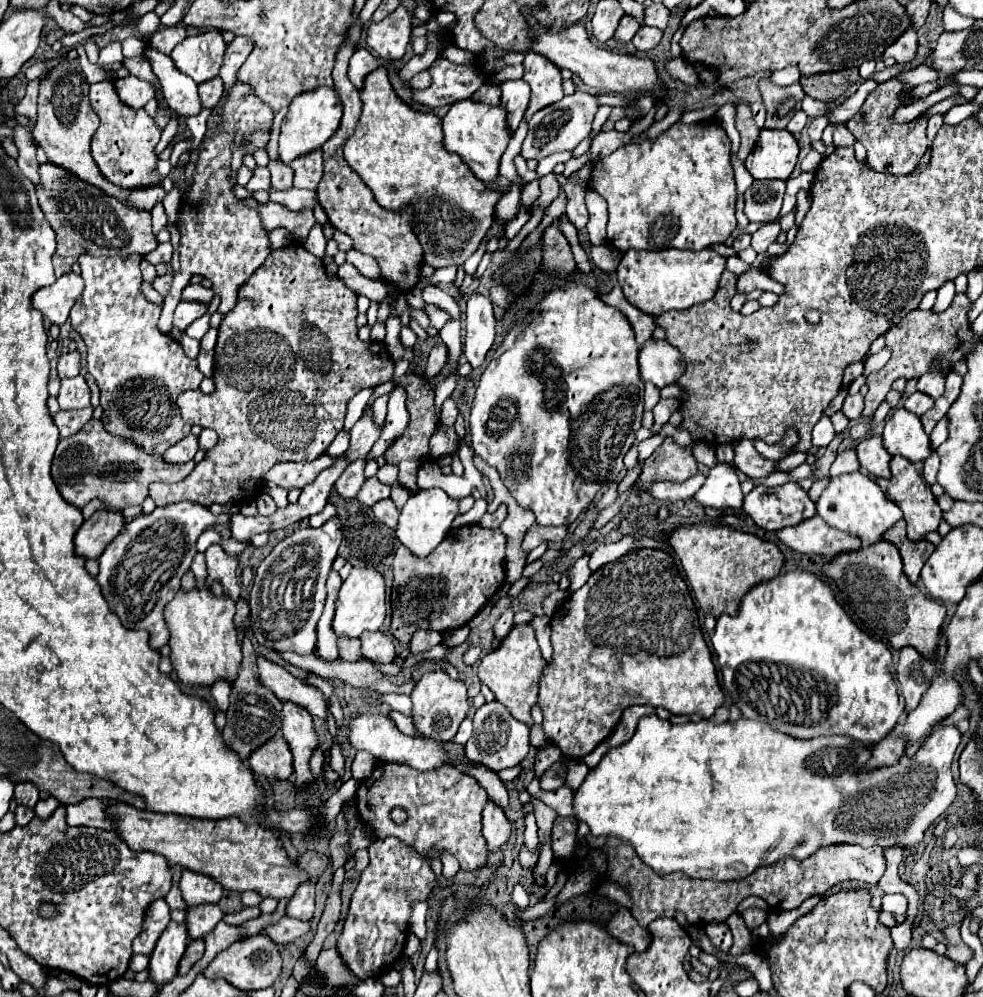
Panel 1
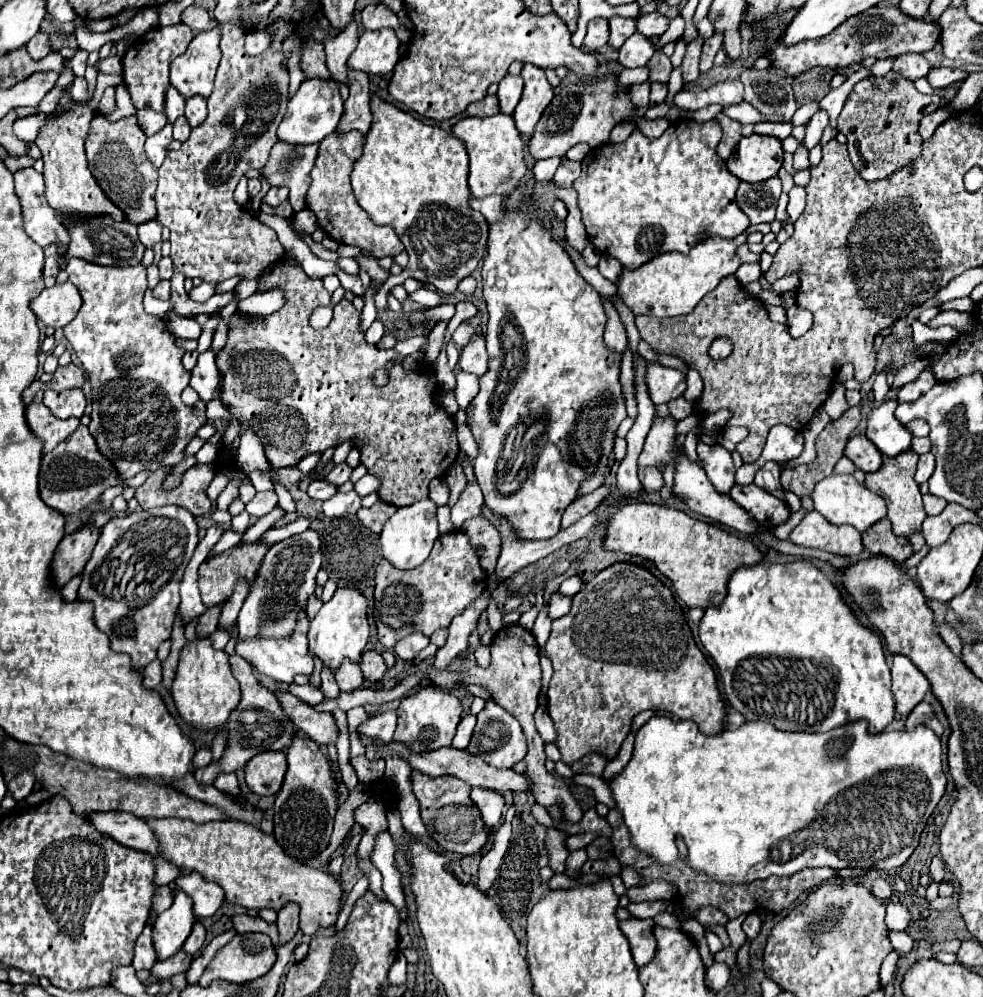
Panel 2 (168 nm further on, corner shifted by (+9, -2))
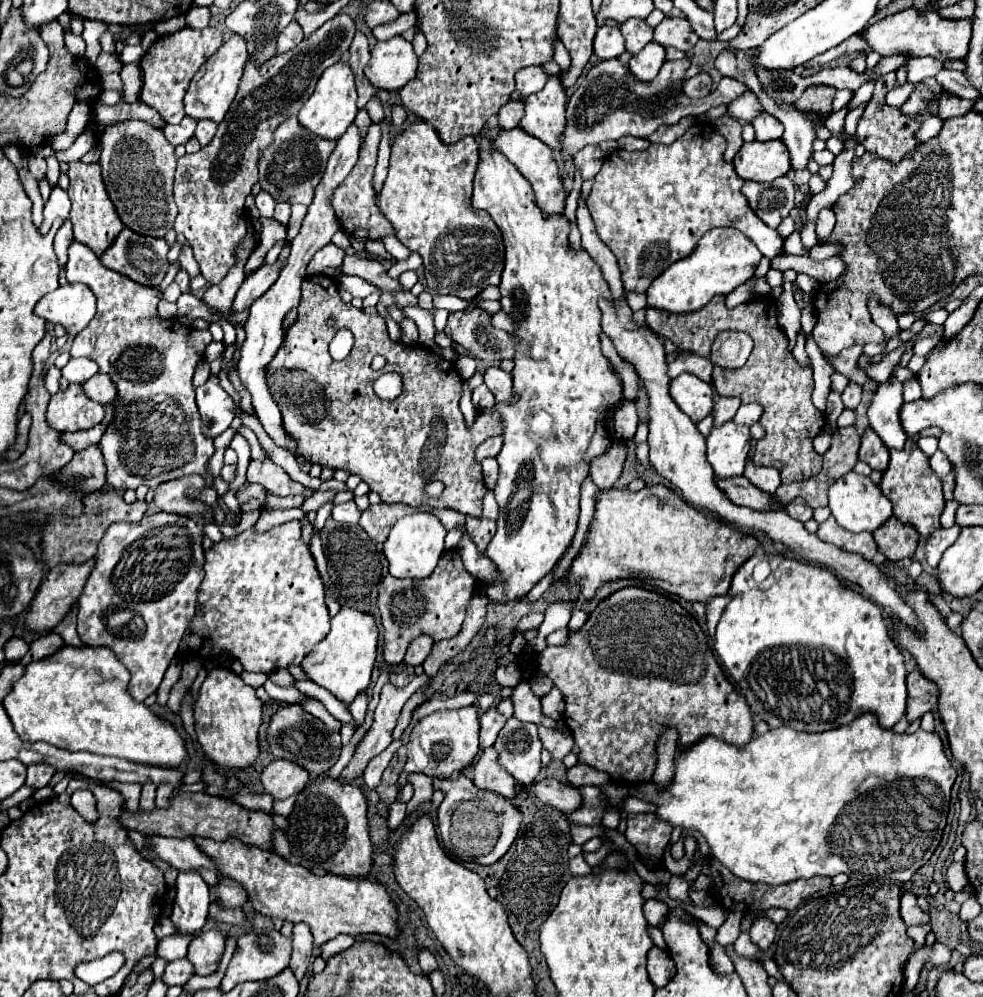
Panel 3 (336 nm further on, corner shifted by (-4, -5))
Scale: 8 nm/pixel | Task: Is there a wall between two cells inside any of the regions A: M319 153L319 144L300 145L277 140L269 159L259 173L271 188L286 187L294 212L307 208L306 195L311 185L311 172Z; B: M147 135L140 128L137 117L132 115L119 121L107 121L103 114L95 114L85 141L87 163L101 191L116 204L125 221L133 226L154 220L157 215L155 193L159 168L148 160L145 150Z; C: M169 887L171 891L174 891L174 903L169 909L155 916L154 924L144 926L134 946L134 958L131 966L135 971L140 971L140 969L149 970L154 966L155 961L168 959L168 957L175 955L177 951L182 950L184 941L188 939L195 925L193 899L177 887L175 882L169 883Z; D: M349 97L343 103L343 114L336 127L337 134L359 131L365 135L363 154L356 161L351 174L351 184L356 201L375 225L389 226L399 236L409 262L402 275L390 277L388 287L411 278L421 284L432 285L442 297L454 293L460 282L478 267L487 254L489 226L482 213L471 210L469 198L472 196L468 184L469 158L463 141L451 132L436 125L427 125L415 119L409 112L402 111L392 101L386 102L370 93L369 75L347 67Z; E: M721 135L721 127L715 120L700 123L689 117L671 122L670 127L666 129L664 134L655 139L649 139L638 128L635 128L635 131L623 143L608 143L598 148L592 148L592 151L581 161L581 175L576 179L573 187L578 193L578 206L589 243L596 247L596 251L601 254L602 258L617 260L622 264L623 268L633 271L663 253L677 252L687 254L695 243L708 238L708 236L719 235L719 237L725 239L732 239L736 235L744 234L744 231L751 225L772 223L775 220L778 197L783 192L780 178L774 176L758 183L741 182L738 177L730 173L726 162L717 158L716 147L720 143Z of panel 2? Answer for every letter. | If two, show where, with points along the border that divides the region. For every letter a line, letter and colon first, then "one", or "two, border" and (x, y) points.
A: one
B: one
C: two, border (150, 925), (150, 936), (158, 960)
D: two, border (371, 94), (369, 105), (372, 119), (370, 128), (365, 136)
E: two, border (741, 182), (736, 187), (735, 201), (751, 224)

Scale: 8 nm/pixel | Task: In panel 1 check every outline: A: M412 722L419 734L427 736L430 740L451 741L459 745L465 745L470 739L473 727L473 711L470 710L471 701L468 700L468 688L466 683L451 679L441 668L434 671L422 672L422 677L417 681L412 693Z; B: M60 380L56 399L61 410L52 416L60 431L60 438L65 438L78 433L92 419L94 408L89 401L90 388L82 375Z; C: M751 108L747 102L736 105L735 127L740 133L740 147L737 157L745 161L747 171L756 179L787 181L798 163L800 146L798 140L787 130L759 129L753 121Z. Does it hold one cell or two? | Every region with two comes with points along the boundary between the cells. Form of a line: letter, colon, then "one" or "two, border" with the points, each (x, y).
A: two, border (468, 713), (460, 721), (452, 739)
B: two, border (90, 406), (80, 409), (61, 410)
C: two, border (761, 129), (752, 150), (745, 160)

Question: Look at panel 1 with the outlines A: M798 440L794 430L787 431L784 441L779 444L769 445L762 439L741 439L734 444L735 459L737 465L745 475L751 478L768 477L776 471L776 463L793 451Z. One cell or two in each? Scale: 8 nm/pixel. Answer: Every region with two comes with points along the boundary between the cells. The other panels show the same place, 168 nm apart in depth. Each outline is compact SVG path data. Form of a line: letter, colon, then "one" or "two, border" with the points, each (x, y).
A: two, border (751, 440), (752, 446), (760, 454), (776, 461)

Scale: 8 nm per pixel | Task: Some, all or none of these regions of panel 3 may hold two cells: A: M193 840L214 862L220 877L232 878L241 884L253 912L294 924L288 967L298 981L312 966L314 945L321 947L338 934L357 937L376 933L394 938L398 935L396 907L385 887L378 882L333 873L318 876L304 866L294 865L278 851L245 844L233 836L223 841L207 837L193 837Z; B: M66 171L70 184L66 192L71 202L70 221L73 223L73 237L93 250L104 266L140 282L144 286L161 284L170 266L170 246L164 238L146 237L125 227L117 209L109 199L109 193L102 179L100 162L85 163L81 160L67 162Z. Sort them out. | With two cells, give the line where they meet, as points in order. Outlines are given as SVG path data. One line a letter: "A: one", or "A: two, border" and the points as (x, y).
A: two, border (294, 924), (302, 921), (308, 927), (314, 944)
B: two, border (124, 226), (108, 247), (97, 256)

